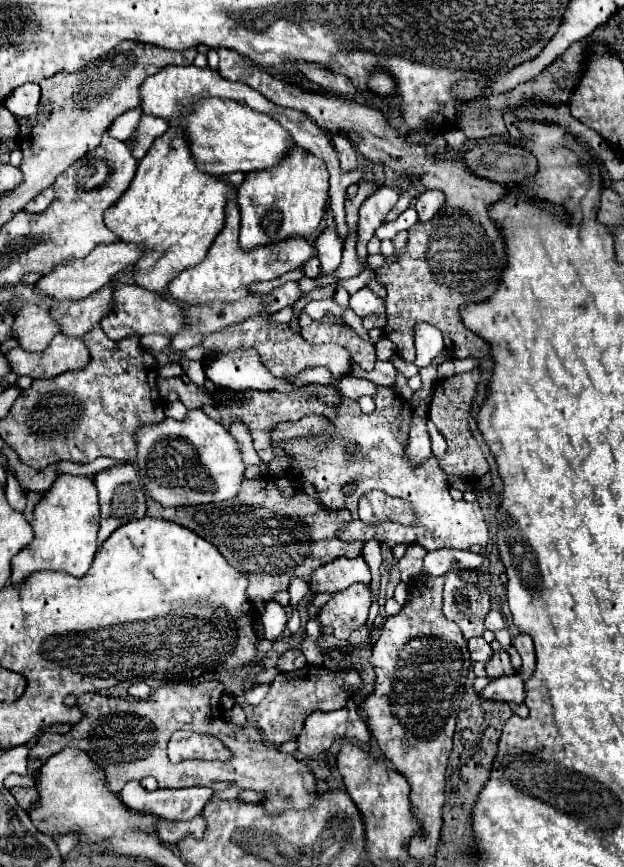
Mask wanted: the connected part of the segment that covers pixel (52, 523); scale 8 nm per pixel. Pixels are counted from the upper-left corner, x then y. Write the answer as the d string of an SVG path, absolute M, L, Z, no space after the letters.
M58 475L34 507L34 539L12 559L12 583L20 583L36 571L62 571L74 577L86 575L98 549L98 527L100 505L94 479L86 475Z

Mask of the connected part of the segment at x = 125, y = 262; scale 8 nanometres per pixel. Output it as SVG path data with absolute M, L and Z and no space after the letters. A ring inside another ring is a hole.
M110 243L110 245L100 245L96 247L92 253L88 253L82 259L76 261L60 261L48 275L40 277L34 287L38 291L38 295L56 299L56 301L66 301L66 299L84 299L86 295L98 291L100 287L104 287L106 283L110 283L114 279L116 273L120 273L122 269L132 267L142 255L142 249L138 249L132 243Z

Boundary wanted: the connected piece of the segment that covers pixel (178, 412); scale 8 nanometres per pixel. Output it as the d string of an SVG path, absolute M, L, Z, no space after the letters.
M174 401L174 403L168 403L166 405L166 417L172 417L172 419L184 419L184 415L188 413L188 409L184 407L184 403L180 401Z

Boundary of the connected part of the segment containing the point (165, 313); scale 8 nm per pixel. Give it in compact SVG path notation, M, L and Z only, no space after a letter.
M120 281L112 283L112 311L100 321L104 333L112 339L124 339L126 335L150 335L150 333L160 333L160 335L176 335L182 331L182 305L178 301L166 301L160 295L146 291L138 285L124 285Z

